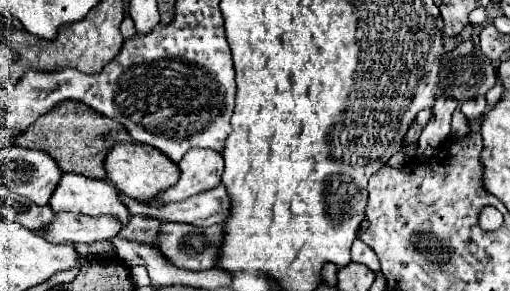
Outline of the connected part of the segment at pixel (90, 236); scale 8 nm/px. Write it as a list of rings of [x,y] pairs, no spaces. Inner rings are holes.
[[[57,213],[57,221],[47,227],[45,239],[53,243],[93,243],[97,239],[113,239],[121,229],[121,221],[111,215],[87,217],[83,213]]]

